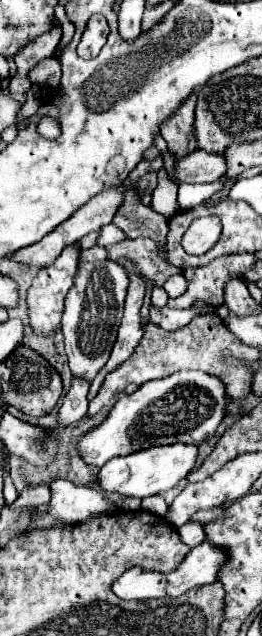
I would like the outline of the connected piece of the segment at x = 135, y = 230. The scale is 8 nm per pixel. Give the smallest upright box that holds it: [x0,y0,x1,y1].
[113,188,167,258]

